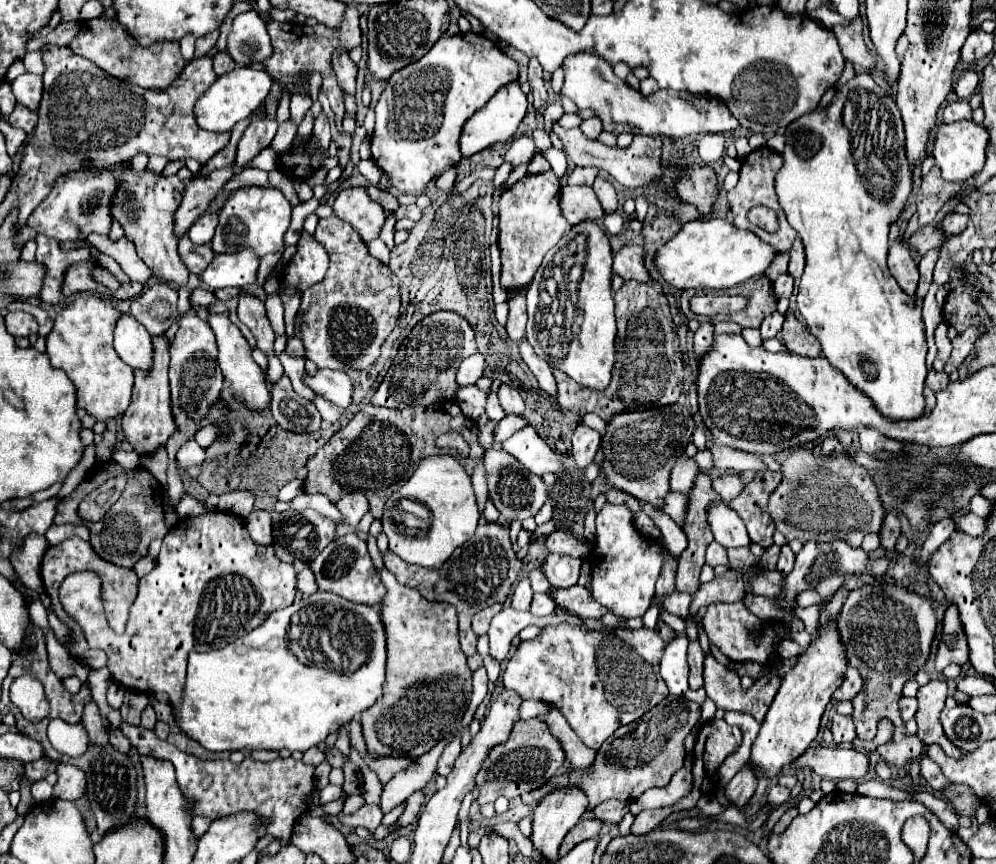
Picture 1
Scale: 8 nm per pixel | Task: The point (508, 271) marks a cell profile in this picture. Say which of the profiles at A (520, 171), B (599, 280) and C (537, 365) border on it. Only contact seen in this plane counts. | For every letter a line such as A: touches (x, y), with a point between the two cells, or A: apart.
A: touches (516, 182)
B: touches (547, 252)
C: apart

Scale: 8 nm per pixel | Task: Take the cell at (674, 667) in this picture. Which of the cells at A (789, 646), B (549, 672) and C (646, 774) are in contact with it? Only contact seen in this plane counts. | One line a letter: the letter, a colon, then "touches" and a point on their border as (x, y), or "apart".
A: apart
B: touches (659, 671)
C: touches (675, 695)

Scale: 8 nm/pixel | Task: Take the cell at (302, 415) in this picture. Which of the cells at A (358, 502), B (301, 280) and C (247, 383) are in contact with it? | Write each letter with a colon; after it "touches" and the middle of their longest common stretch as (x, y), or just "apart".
A: apart
B: apart
C: touches (269, 395)

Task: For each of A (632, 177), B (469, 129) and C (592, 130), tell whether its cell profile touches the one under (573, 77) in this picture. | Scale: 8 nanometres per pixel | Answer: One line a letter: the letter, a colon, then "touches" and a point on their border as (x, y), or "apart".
A: touches (648, 134)
B: apart
C: touches (600, 121)

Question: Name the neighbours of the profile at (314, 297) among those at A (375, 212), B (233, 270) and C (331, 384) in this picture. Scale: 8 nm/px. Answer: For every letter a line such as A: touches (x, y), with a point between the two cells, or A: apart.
A: touches (351, 226)
B: apart
C: touches (330, 368)

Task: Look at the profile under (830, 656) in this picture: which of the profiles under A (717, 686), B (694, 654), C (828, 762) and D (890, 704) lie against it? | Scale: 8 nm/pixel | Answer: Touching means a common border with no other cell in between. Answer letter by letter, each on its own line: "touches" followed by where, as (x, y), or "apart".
A: touches (771, 702)
B: apart
C: touches (799, 756)
D: touches (842, 642)

